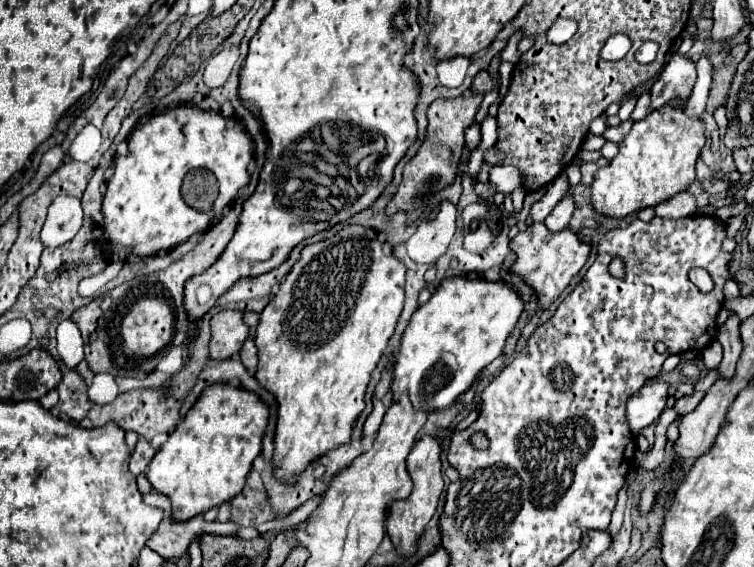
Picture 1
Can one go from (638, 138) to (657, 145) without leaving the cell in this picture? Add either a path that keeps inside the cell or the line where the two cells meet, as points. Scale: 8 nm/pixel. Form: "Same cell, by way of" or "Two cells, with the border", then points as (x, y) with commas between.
Same cell, by way of (648, 143)

